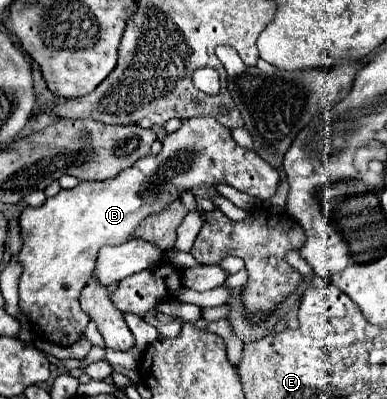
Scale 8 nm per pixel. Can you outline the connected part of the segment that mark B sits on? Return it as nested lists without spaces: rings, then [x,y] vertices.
[[[193,117],[183,121],[183,127],[179,131],[167,135],[167,139],[163,141],[163,149],[157,157],[143,157],[143,161],[137,161],[137,165],[121,171],[109,181],[81,181],[77,187],[61,191],[57,197],[47,199],[37,209],[25,209],[19,217],[19,229],[23,239],[23,245],[17,253],[17,259],[23,267],[23,273],[19,277],[19,307],[29,317],[33,329],[55,345],[75,345],[89,323],[87,313],[79,307],[79,293],[93,275],[93,263],[97,261],[99,249],[103,245],[121,245],[129,241],[133,229],[147,215],[165,209],[165,205],[177,199],[181,191],[215,183],[227,183],[241,193],[265,201],[275,195],[279,185],[279,173],[269,167],[267,161],[261,161],[261,157],[257,157],[257,153],[253,153],[251,149],[239,147],[233,141],[231,131],[221,123],[213,121],[213,117]]]

